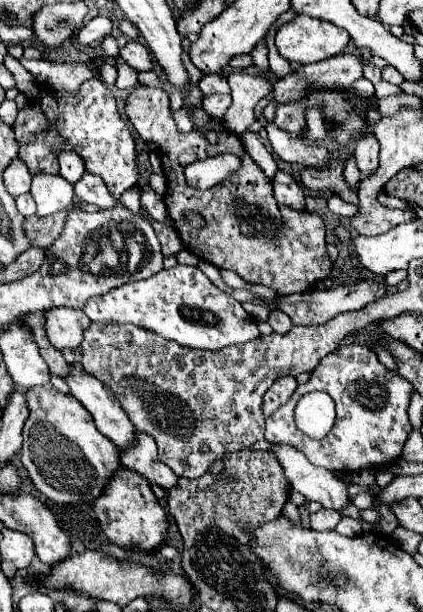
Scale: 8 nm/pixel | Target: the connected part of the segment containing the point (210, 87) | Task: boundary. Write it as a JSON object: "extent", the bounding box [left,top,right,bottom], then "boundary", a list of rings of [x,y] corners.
{"extent":[200,74,230,96],"boundary":[[[206,74],[206,76],[202,76],[200,90],[202,90],[204,96],[216,94],[216,92],[220,92],[220,94],[228,94],[230,92],[226,78],[220,76],[220,74]]]}

